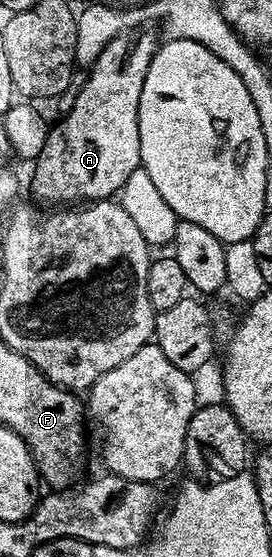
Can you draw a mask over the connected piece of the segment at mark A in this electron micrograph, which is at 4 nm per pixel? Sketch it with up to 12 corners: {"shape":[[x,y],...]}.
{"shape":[[149,28],[119,34],[48,132],[32,194],[64,208],[141,169]]}

